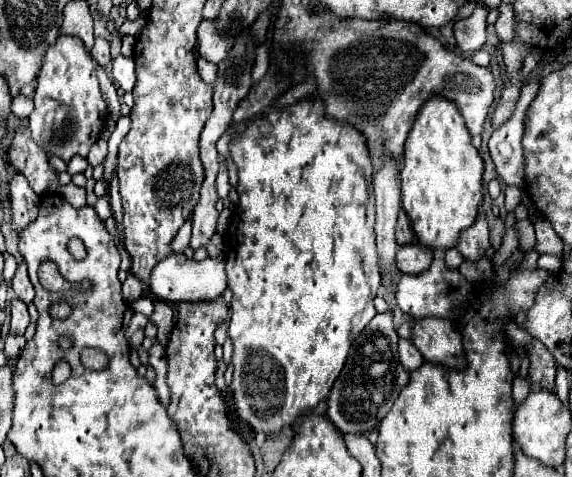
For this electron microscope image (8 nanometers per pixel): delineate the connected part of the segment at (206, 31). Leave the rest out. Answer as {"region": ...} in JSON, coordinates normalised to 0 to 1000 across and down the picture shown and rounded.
{"region":[[[355,42],[348,50],[344,84],[348,84],[348,113],[376,134],[383,134],[390,122],[397,122],[400,101],[407,92],[407,84],[397,71],[379,67],[376,42]]]}

